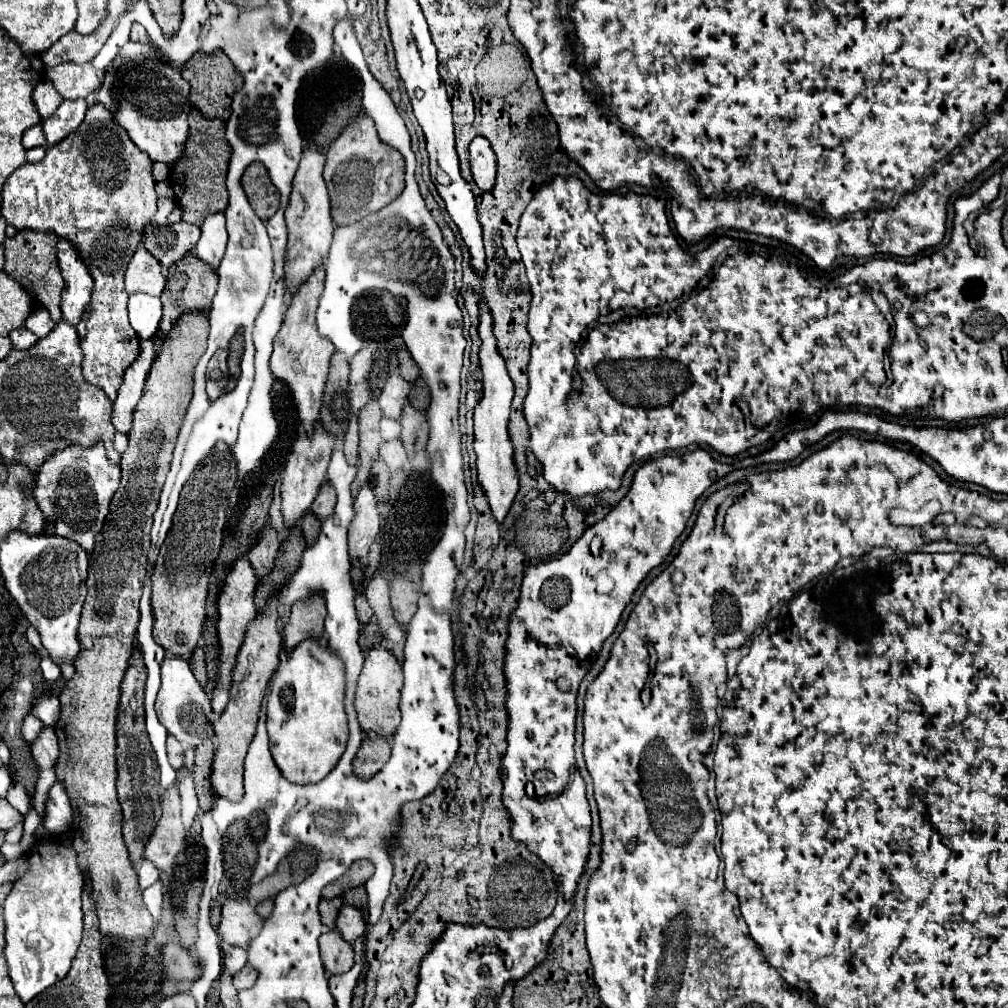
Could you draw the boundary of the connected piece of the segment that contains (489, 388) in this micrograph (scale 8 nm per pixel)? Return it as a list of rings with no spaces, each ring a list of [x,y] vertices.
[[[484,300],[478,302],[480,308],[480,352],[478,352],[478,364],[482,370],[482,398],[478,400],[474,408],[474,452],[476,452],[476,472],[478,472],[478,484],[482,486],[482,492],[490,504],[492,516],[498,524],[502,524],[504,516],[508,514],[516,494],[518,494],[518,470],[514,464],[514,444],[508,436],[508,416],[510,416],[510,402],[514,398],[514,384],[508,376],[504,358],[500,356],[496,348],[496,338],[492,332],[494,318],[486,306]]]

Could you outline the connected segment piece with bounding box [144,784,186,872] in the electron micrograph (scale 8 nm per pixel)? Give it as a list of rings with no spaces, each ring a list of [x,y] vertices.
[[[174,784],[162,796],[162,818],[146,844],[144,858],[160,872],[172,872],[174,858],[184,848],[184,840],[186,830],[180,820],[180,794]]]

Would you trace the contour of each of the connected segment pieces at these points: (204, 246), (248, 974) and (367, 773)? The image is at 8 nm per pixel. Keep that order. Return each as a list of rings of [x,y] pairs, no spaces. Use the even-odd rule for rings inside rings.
[[[214,212],[208,214],[204,218],[204,224],[200,226],[202,236],[198,240],[196,246],[196,254],[198,258],[202,258],[206,264],[210,264],[212,268],[216,268],[224,256],[226,250],[226,220],[224,220],[224,212]]]
[[[246,964],[240,972],[236,972],[236,976],[234,976],[234,986],[238,988],[238,990],[244,990],[244,988],[252,988],[254,986],[254,982],[256,982],[256,976],[258,972],[250,966],[250,964]]]
[[[368,736],[356,758],[354,758],[354,774],[358,778],[364,778],[368,780],[370,776],[374,776],[384,764],[386,760],[390,758],[390,742],[388,738],[382,738],[382,736]]]

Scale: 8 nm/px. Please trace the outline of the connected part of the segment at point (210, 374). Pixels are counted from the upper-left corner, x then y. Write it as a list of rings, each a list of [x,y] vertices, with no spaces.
[[[218,350],[208,362],[208,368],[206,368],[206,392],[208,392],[210,400],[216,400],[226,388],[226,382],[228,382],[226,356],[228,356],[226,350]]]

